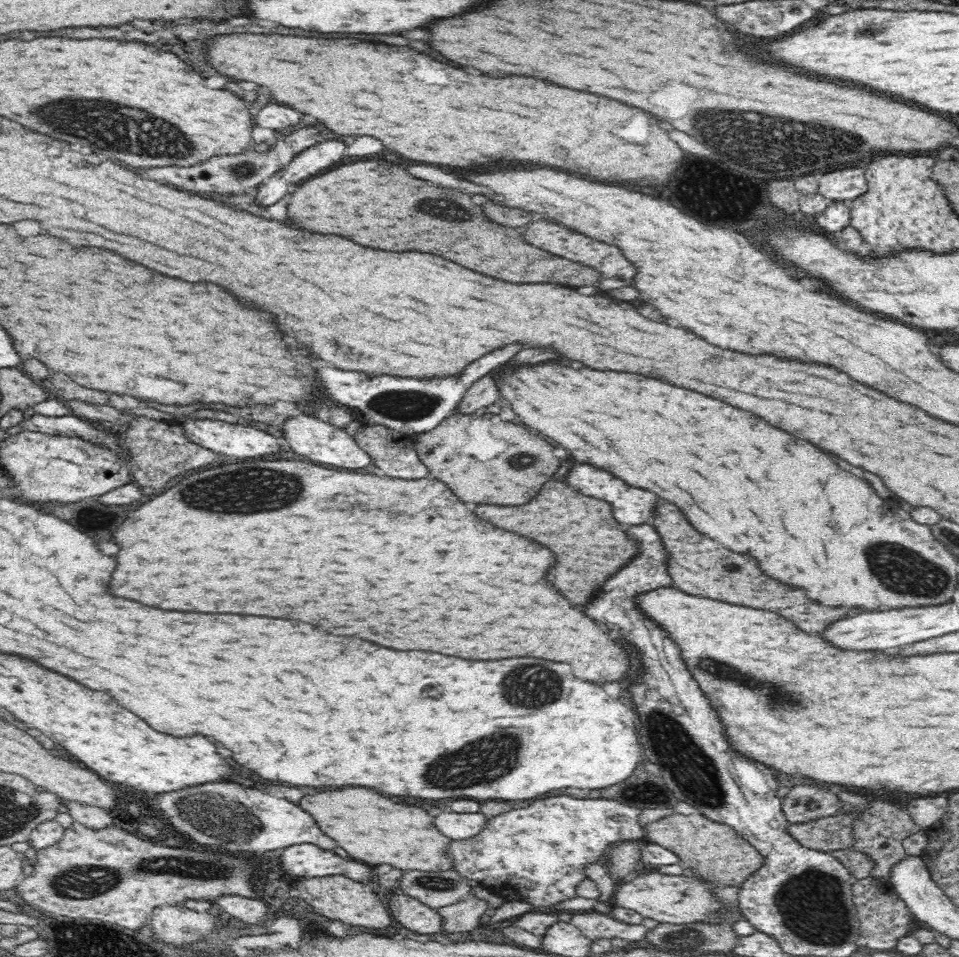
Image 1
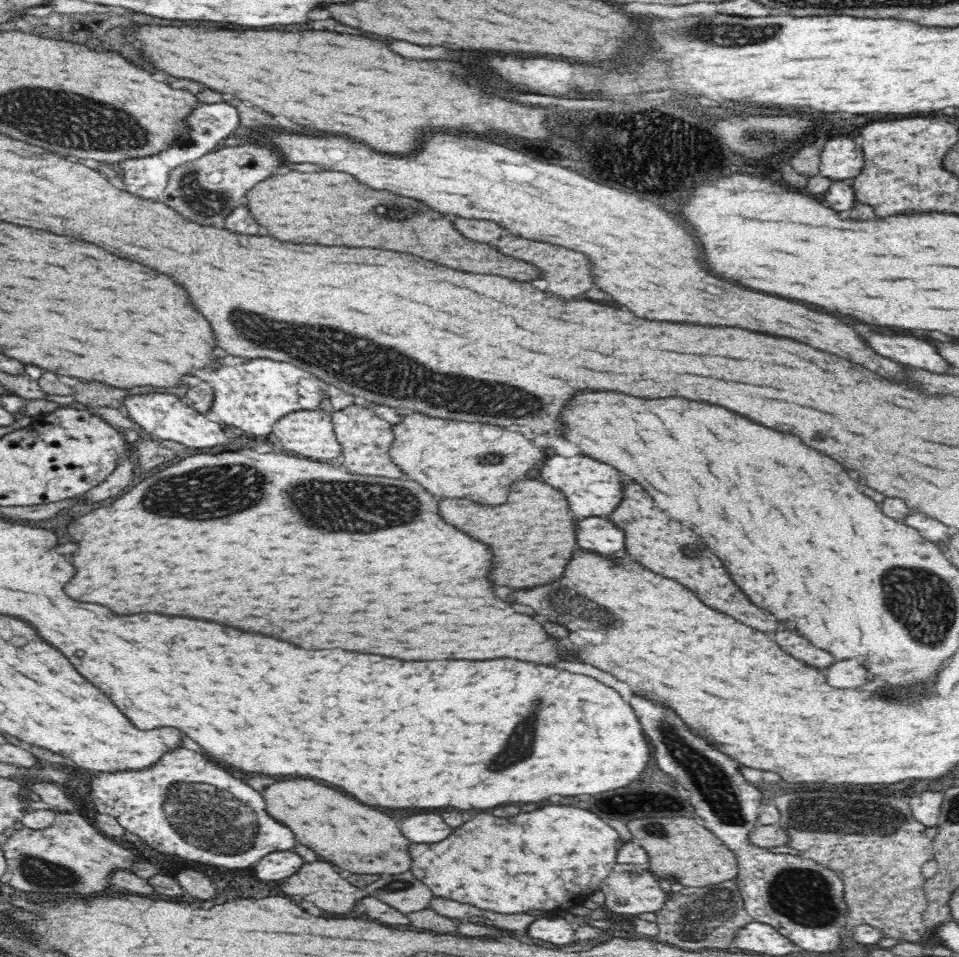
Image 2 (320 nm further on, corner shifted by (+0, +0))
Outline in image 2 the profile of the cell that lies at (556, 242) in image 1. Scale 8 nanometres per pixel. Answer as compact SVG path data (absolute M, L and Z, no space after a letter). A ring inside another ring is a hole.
M504 236L504 238L500 238L496 242L496 248L502 254L506 254L506 256L512 256L512 258L518 258L518 260L524 260L524 262L530 262L536 268L540 268L544 272L542 278L548 282L548 290L552 294L556 294L556 296L570 298L570 296L576 296L576 294L586 292L590 288L590 284L592 284L590 264L578 252L572 252L572 250L566 250L566 248L560 248L560 246L550 246L546 242L530 242L530 240L516 238L516 236Z

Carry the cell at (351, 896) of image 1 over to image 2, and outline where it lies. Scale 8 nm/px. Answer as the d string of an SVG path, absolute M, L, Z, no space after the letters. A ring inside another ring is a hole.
M328 862L304 864L294 876L282 880L280 888L286 894L302 896L308 902L314 902L318 908L334 914L350 912L356 902L366 896L364 890L340 878Z

